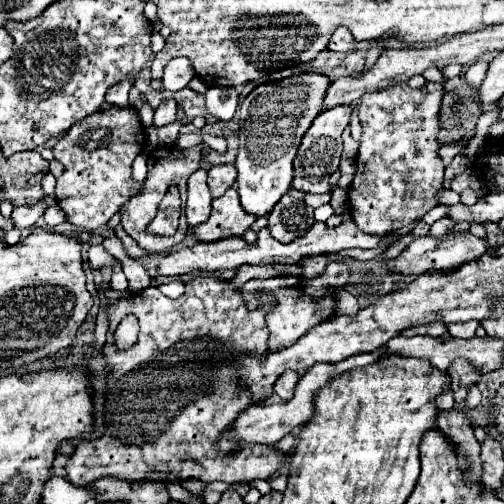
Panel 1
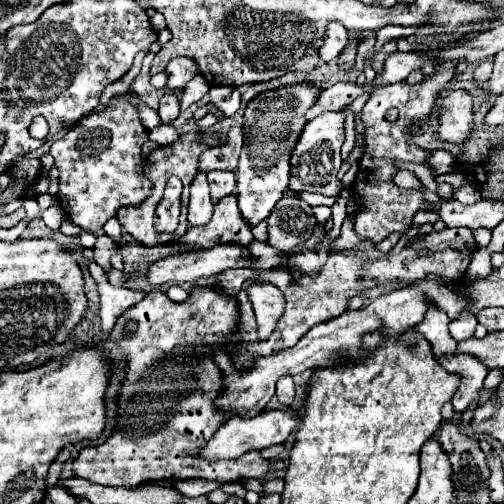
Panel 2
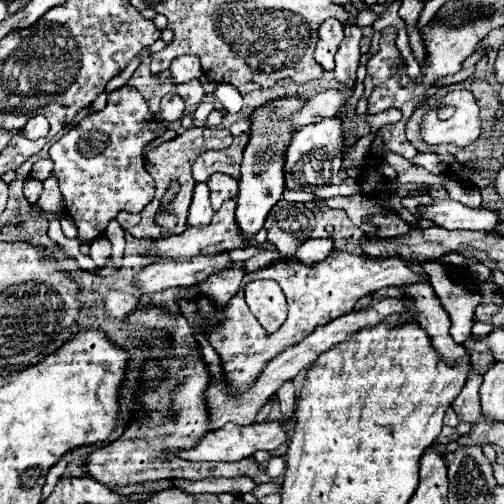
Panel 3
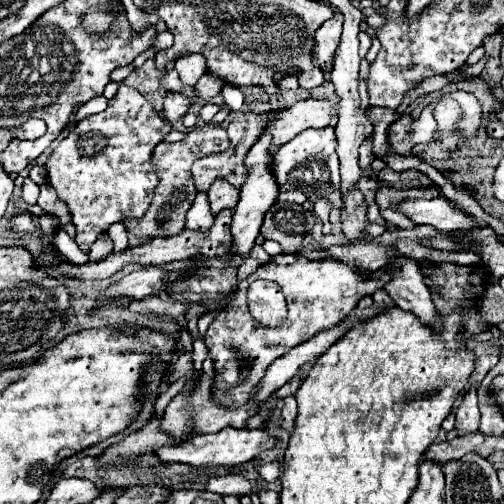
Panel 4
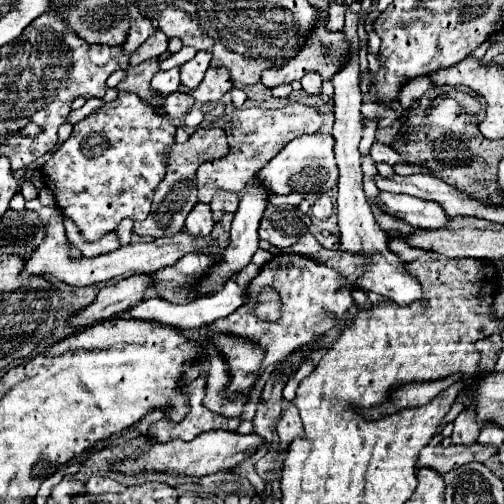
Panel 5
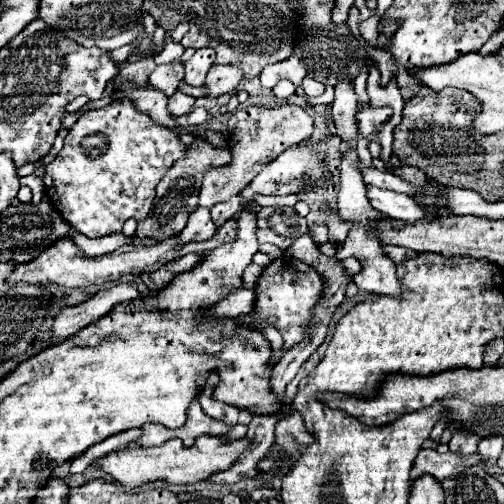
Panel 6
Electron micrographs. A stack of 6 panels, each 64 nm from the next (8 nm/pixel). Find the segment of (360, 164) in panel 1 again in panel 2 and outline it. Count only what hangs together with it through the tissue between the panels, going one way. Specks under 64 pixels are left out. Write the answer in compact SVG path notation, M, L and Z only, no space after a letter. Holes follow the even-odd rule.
M444 62L436 68L436 74L430 78L424 78L416 86L408 86L406 82L390 84L384 88L374 88L366 106L362 108L362 124L364 124L364 154L358 162L360 172L357 173L356 182L352 186L354 198L360 198L360 212L356 212L354 222L356 222L356 232L360 232L362 238L368 238L372 242L382 242L388 234L392 232L406 232L412 226L412 216L416 212L432 210L432 204L426 200L424 192L420 188L400 188L394 184L394 174L398 172L398 162L414 162L426 166L432 176L436 172L428 166L428 156L430 150L420 148L414 144L414 130L416 122L428 122L432 108L436 104L436 98L444 84L452 80L454 76L454 66L456 62ZM388 108L398 108L400 116L394 122L386 120L386 110ZM362 178L366 180L362 186Z

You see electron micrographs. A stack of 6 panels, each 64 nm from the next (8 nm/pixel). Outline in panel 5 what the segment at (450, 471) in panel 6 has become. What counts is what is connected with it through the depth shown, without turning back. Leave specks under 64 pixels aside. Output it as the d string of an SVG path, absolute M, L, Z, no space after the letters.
M480 442L476 444L450 444L450 446L424 446L418 458L418 468L434 468L440 474L450 472L452 468L458 468L466 462L478 460L478 462L486 462L490 456L494 456L500 448L496 446L484 446Z

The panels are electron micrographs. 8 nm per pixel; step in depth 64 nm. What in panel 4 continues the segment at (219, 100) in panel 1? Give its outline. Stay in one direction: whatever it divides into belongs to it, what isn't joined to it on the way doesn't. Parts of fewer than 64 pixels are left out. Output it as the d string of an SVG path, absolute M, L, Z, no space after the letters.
M226 84L226 86L222 88L220 96L222 96L226 108L232 110L232 112L238 112L238 110L242 108L242 104L244 104L244 96L242 96L242 92L240 92L236 86L232 86L232 84Z

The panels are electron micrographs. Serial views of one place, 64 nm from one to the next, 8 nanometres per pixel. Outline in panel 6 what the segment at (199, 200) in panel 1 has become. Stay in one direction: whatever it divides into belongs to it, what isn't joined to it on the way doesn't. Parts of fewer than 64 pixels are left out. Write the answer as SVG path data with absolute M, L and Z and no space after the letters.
M196 208L196 212L192 212L192 216L188 218L186 228L178 234L180 242L190 242L190 240L208 240L212 238L212 234L216 232L216 224L212 224L210 218L210 210L208 208Z

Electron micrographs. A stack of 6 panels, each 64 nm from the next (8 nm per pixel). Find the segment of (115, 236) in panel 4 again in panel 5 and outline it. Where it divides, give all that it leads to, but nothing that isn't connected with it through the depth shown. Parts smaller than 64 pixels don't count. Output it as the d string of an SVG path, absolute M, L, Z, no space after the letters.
M122 220L114 232L116 232L116 236L118 236L120 246L128 244L128 242L130 242L130 236L132 236L132 220Z

